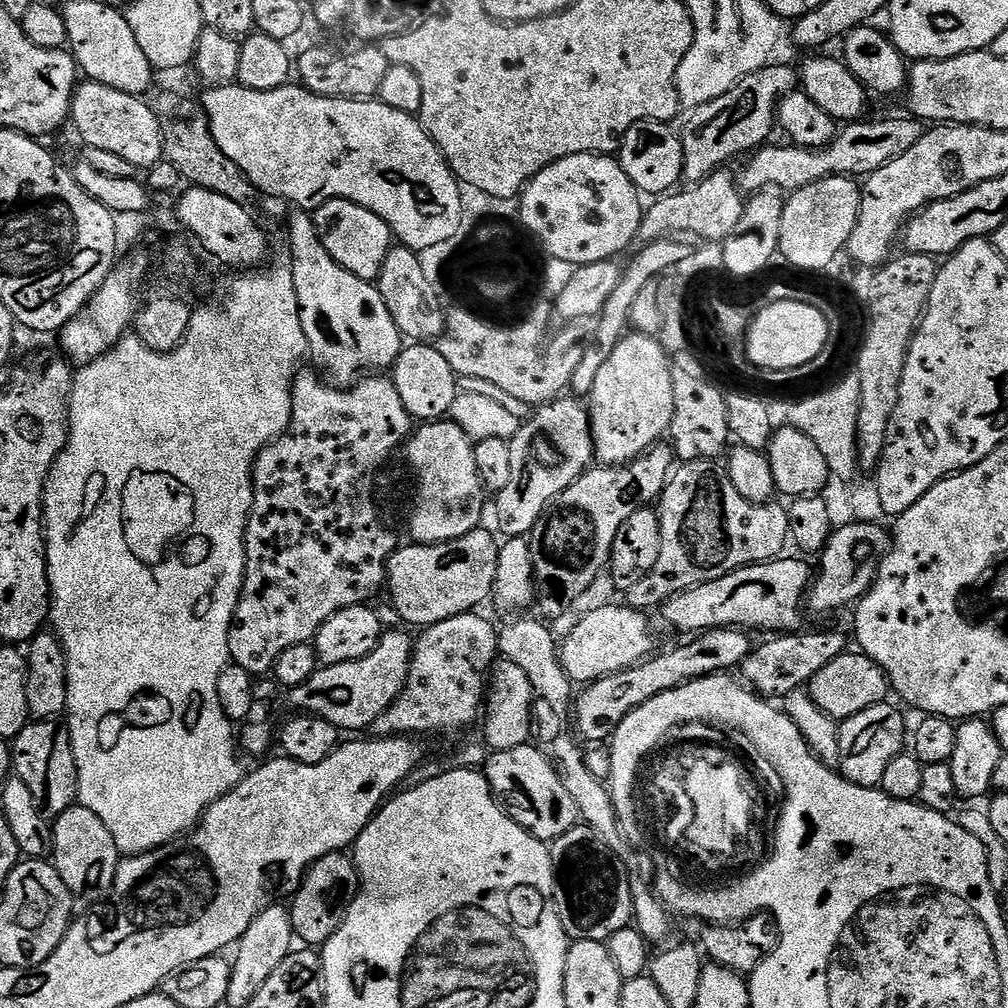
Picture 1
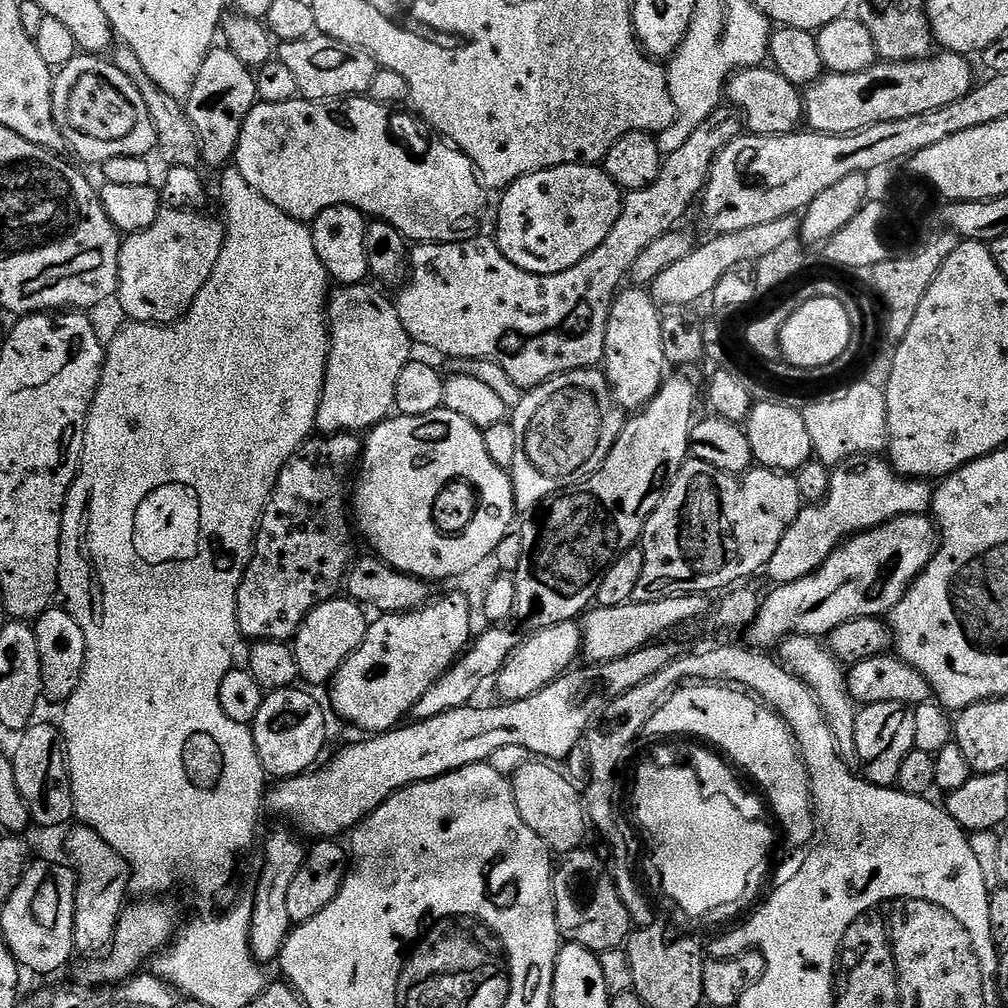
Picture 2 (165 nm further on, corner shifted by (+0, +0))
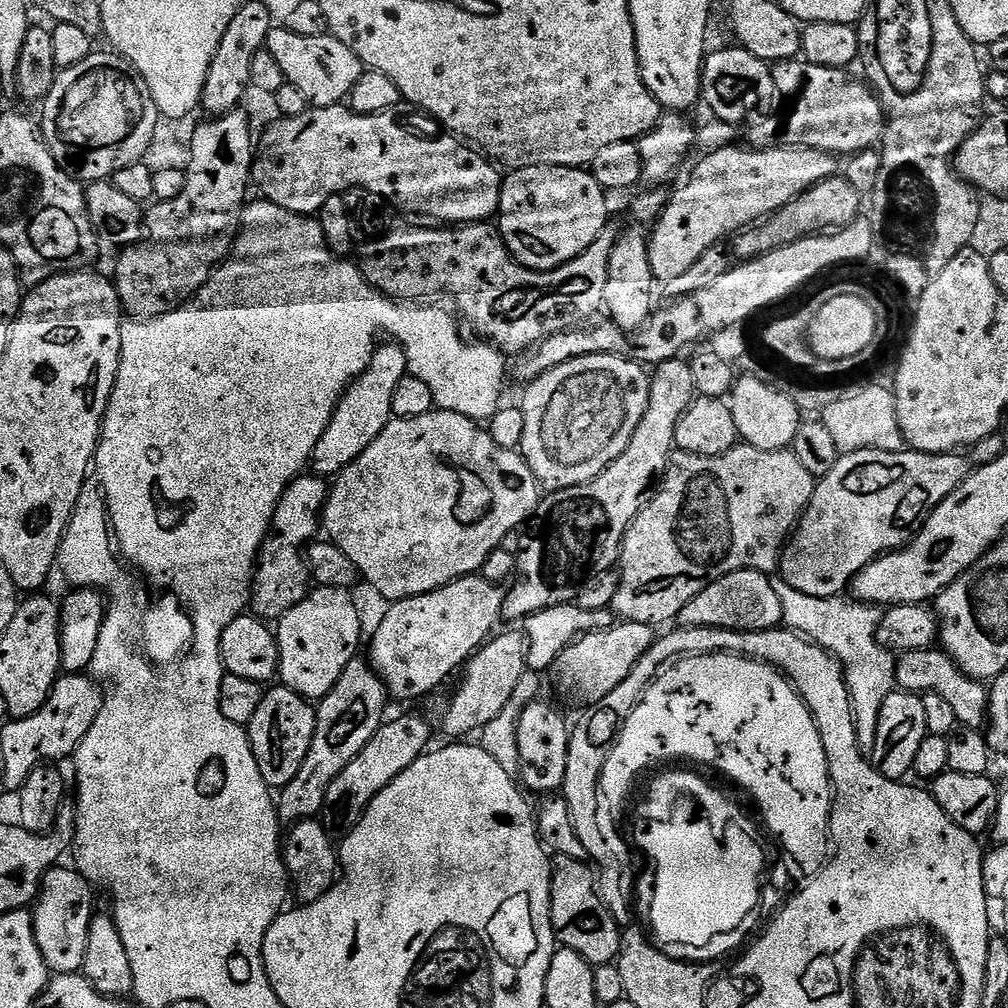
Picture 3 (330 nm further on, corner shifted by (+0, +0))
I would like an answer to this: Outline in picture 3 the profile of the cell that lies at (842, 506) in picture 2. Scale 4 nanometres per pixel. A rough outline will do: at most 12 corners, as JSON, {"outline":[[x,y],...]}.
{"outline":[[1006,450],[843,453],[781,553],[835,599]]}

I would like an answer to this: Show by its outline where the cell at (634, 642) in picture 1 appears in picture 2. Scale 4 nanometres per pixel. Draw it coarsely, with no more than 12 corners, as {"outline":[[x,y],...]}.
{"outline":[[576,620],[533,631],[509,656],[494,689],[530,698],[577,663]]}

